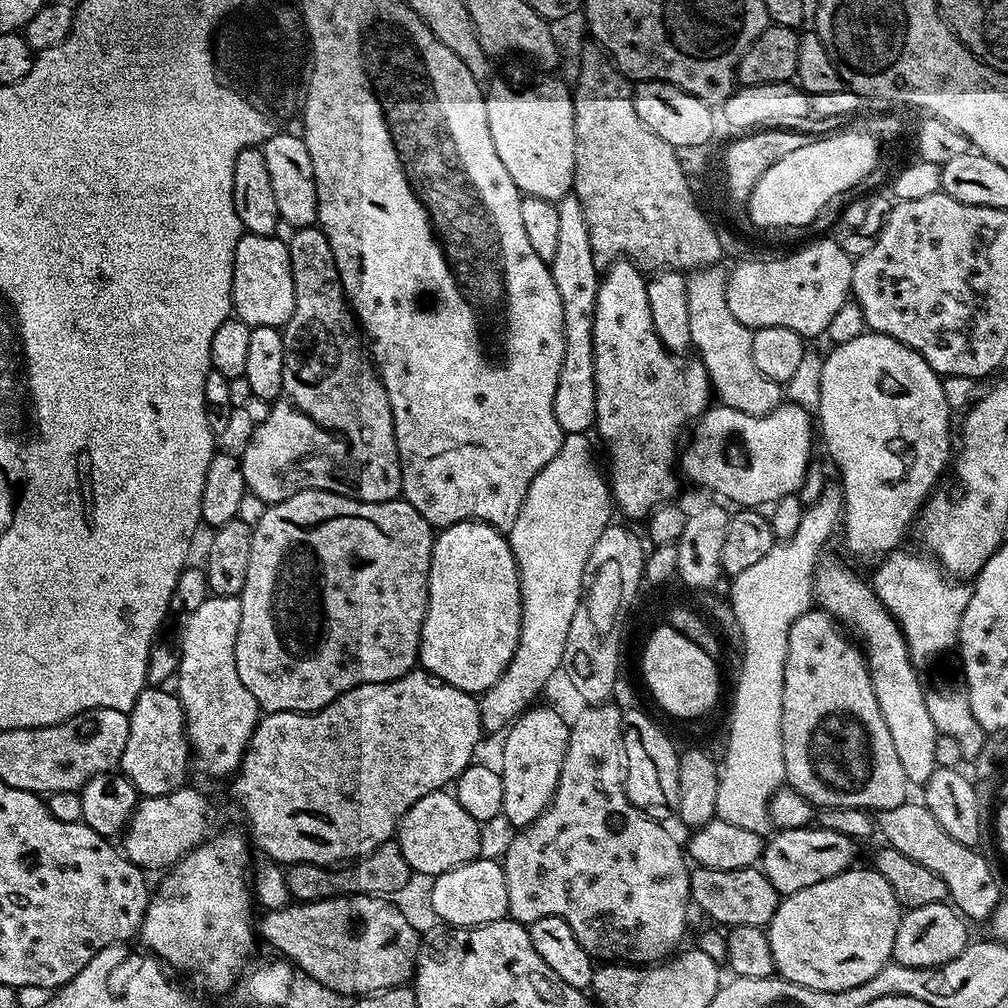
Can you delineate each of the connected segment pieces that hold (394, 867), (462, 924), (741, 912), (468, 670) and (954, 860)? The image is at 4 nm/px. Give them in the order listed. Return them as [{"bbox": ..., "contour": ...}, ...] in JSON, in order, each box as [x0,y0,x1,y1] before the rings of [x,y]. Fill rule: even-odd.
[{"bbox":[283,839,414,904],"contour":[[[395,839],[387,840],[386,843],[384,843],[382,846],[378,846],[377,848],[375,848],[375,850],[373,850],[370,854],[366,854],[365,856],[345,863],[343,866],[329,866],[326,864],[289,864],[283,869],[283,871],[286,890],[289,891],[289,894],[293,901],[299,902],[301,904],[309,904],[310,902],[314,902],[315,900],[329,900],[331,896],[379,896],[381,898],[392,898],[395,897],[395,892],[402,891],[403,888],[406,887],[412,879],[414,879],[412,867],[406,862],[406,854],[402,854],[402,850],[400,849],[399,843],[397,843]]]},{"bbox":[428,858,508,928],"contour":[[[477,858],[457,868],[446,870],[431,881],[428,900],[437,921],[453,928],[477,928],[490,922],[498,922],[508,916],[506,874],[499,859]]]},{"bbox":[691,866,781,926],"contour":[[[699,866],[691,869],[692,873],[692,895],[691,903],[696,904],[712,920],[724,924],[720,926],[731,926],[734,924],[749,924],[750,926],[767,926],[774,918],[776,907],[781,902],[781,895],[774,890],[770,878],[759,867],[743,868],[742,870],[710,870]]]},{"bbox":[419,520,522,694],"contour":[[[467,520],[458,522],[449,528],[439,529],[435,533],[432,542],[432,557],[430,558],[430,574],[428,575],[428,605],[422,622],[422,634],[420,635],[420,658],[419,667],[431,676],[441,680],[444,684],[454,686],[463,692],[483,694],[510,666],[514,658],[514,650],[518,650],[520,631],[522,630],[522,594],[520,593],[520,571],[516,565],[516,559],[512,553],[512,546],[508,542],[507,535],[499,528],[490,526],[481,520]]]},{"bbox":[878,802,1002,921],"contour":[[[905,802],[902,806],[894,806],[890,810],[879,813],[878,832],[880,836],[884,835],[883,843],[894,850],[902,850],[902,854],[906,854],[906,858],[918,862],[918,866],[926,866],[926,870],[934,870],[934,874],[938,874],[942,878],[942,882],[946,882],[948,900],[969,921],[987,921],[1002,899],[1000,880],[996,877],[995,870],[988,865],[988,860],[982,853],[976,852],[980,850],[977,850],[973,845],[963,844],[954,838],[950,838],[950,834],[946,834],[946,830],[942,830],[941,824],[934,818],[934,814],[930,814],[930,810],[925,804],[922,802],[912,803]]]}]

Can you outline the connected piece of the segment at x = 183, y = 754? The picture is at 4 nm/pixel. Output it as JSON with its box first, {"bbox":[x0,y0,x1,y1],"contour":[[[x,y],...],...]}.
{"bbox":[118,686,190,797],"contour":[[[145,686],[138,694],[134,706],[127,712],[130,734],[126,734],[126,750],[122,750],[122,758],[118,765],[119,771],[136,787],[141,797],[161,796],[183,788],[187,781],[184,779],[187,778],[188,772],[190,773],[190,745],[180,698],[175,691],[163,692],[160,688],[152,687]]]}

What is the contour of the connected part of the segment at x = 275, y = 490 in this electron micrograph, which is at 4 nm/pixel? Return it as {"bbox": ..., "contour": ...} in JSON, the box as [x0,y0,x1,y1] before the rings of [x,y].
{"bbox":[240,226,402,506],"contour":[[[313,226],[310,228],[298,228],[288,246],[290,254],[290,270],[294,278],[294,310],[290,314],[288,323],[282,329],[284,337],[284,369],[282,370],[282,395],[279,400],[272,404],[270,418],[266,422],[255,425],[249,444],[243,455],[240,456],[240,465],[248,492],[256,495],[267,506],[282,502],[299,492],[306,490],[322,490],[333,492],[339,496],[345,496],[358,502],[377,504],[378,502],[390,502],[401,495],[402,470],[400,469],[400,455],[396,445],[394,434],[394,422],[388,395],[380,377],[376,375],[375,367],[366,351],[365,341],[362,339],[358,321],[349,305],[348,298],[344,294],[344,287],[338,274],[338,266],[334,262],[334,250],[330,250],[330,242],[326,238],[323,228]]]}

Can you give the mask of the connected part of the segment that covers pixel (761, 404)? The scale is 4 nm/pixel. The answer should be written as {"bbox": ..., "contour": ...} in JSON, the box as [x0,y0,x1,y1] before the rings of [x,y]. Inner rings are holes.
{"bbox":[686,266,782,416],"contour":[[[709,266],[707,268],[697,268],[689,271],[686,276],[686,306],[690,309],[690,338],[692,339],[692,348],[694,349],[695,355],[704,364],[704,369],[708,372],[708,382],[711,391],[714,393],[721,405],[725,408],[733,408],[734,410],[742,410],[746,414],[754,414],[755,416],[765,416],[770,414],[774,409],[779,406],[782,402],[782,386],[778,382],[774,382],[770,378],[766,378],[766,374],[762,374],[762,370],[758,370],[757,364],[754,363],[754,353],[750,350],[750,342],[752,341],[753,329],[747,328],[742,322],[738,322],[738,318],[734,318],[734,314],[730,310],[730,302],[726,302],[726,286],[728,285],[728,277],[725,269],[720,266]]]}

